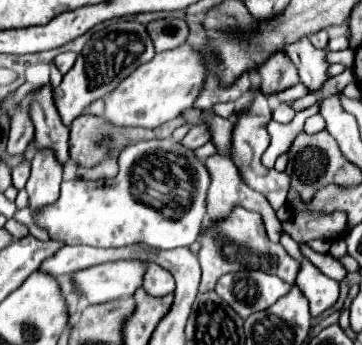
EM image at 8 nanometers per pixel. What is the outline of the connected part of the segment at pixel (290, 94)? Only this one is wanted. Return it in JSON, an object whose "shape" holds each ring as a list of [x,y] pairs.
{"shape":[[[298,83],[294,87],[290,87],[289,89],[286,89],[282,92],[279,92],[276,94],[278,98],[280,98],[280,101],[287,101],[287,102],[293,102],[294,100],[297,100],[299,98],[302,98],[308,94],[308,89],[302,84]]]}

